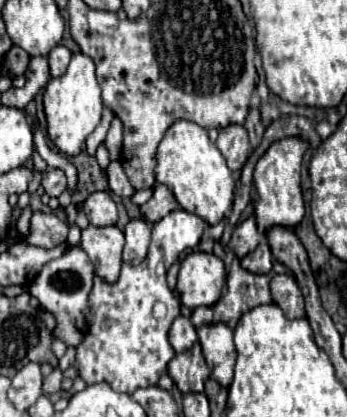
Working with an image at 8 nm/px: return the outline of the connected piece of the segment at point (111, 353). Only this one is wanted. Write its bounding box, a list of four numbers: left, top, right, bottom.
[75,209,207,395]

